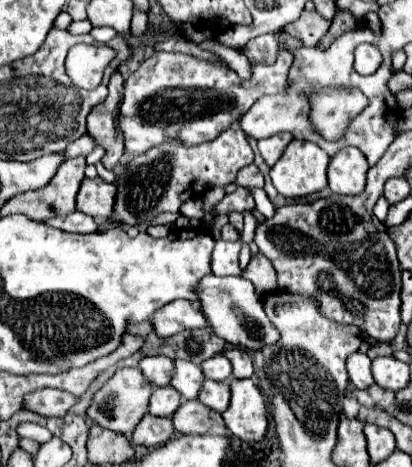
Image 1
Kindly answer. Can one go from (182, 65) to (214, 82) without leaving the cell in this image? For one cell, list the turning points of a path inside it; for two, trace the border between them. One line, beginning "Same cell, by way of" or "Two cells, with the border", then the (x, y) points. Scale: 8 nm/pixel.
Same cell, by way of (194, 82)

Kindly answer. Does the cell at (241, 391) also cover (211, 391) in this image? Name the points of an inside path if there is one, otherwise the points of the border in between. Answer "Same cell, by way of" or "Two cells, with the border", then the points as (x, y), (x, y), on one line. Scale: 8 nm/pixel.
Two cells, with the border (221, 413), (224, 413), (228, 409), (230, 403), (231, 390), (229, 380)

